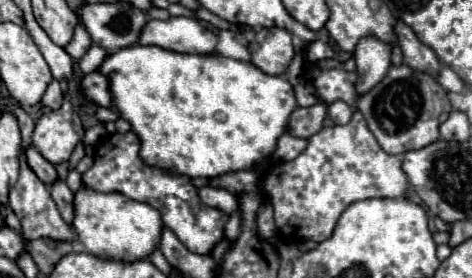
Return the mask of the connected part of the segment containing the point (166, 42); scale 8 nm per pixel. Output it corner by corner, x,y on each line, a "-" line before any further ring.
172,17
168,21
150,19
142,29
142,45
158,45
178,53
214,55
218,35
192,17

